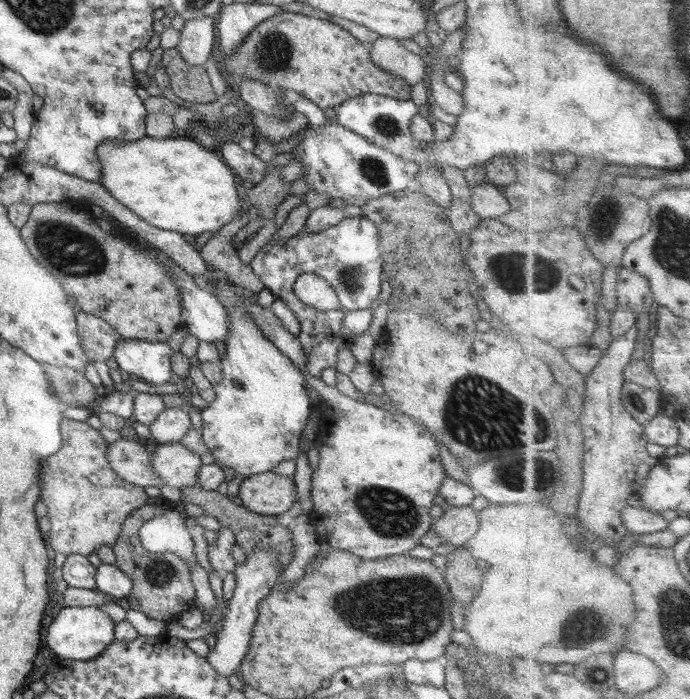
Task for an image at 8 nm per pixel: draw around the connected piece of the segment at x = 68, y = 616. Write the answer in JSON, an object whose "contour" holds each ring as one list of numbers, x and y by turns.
{"contour":[[65,607,50,624,48,632,46,632,46,644,59,658,79,661,92,660,102,654,109,644,116,641,114,626,114,620,98,607]]}

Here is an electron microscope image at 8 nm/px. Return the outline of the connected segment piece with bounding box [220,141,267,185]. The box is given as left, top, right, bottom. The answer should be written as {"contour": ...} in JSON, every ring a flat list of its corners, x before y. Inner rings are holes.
{"contour":[[230,141,224,144,220,154,240,180,244,179,256,185,266,176,266,162,256,154,244,151,238,142]]}

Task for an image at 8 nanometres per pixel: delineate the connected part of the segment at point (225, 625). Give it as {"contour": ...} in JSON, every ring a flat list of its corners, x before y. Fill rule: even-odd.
{"contour":[[256,548,252,554,248,554,244,564,237,564,233,571,236,575,234,594,230,598,226,610,226,616,222,617,222,630,216,636,214,648,209,650,206,660,212,664,212,668,228,677,230,674,239,674,239,666,249,651,252,626,258,618,258,604,278,584,282,569,277,566,278,554,274,550]]}

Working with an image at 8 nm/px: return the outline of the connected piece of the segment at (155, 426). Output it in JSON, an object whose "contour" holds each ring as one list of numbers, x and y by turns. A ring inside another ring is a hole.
{"contour":[[172,401,148,426,151,438,146,443,173,444,181,442,192,427,192,422,187,407]]}

